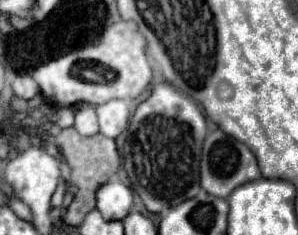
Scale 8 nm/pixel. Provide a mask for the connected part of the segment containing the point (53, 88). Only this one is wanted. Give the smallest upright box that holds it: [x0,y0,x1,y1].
[32,21,154,107]

